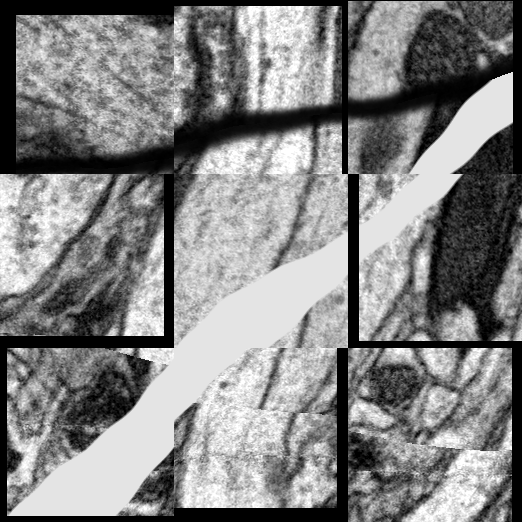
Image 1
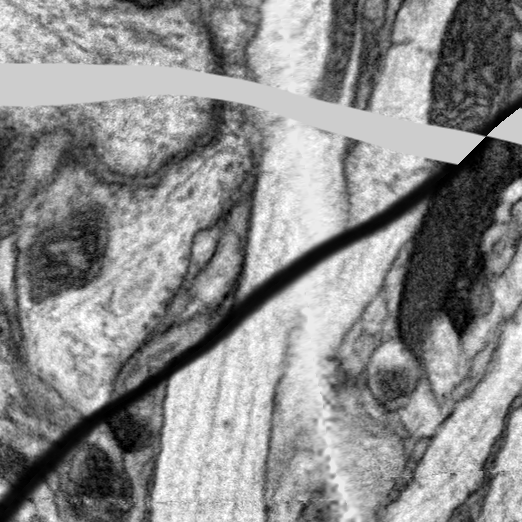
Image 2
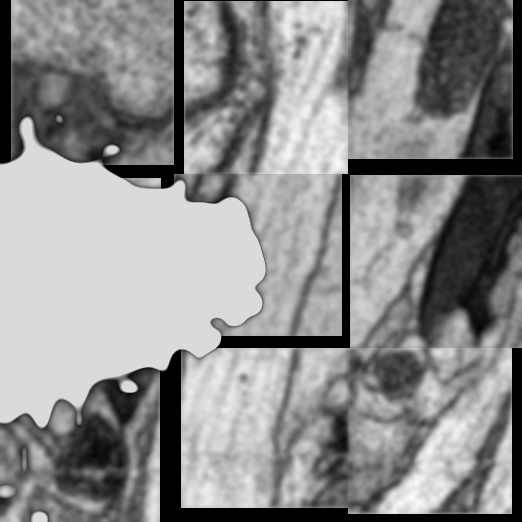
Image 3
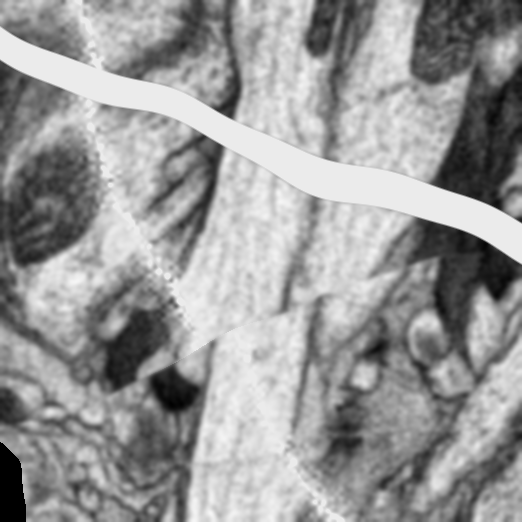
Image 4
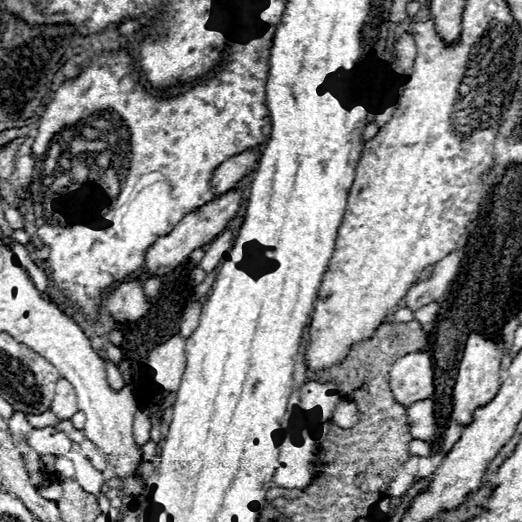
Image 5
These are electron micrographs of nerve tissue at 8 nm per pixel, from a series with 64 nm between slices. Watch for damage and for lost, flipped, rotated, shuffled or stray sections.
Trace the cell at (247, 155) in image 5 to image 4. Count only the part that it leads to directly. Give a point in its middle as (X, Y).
(179, 165)

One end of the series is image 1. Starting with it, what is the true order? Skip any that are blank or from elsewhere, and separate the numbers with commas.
1, 3, 2, 4, 5

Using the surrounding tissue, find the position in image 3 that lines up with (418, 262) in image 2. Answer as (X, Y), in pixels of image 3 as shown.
(443, 263)

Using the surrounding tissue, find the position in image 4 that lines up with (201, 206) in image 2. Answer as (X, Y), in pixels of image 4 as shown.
(174, 134)

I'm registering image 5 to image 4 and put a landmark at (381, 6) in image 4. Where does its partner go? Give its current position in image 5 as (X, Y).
(421, 60)

